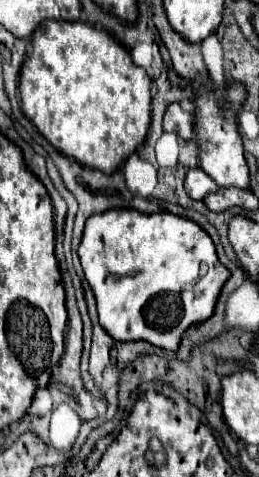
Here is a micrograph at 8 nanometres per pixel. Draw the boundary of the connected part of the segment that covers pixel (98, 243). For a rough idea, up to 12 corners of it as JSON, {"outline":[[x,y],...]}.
{"outline":[[169,212],[91,216],[101,326],[177,350],[229,278]]}

